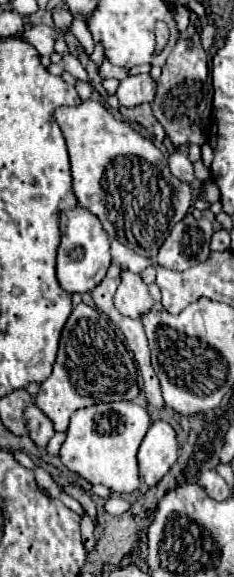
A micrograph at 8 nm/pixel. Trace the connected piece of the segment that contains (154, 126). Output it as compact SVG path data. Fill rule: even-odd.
M140 104L140 106L136 106L136 108L122 108L122 106L118 106L118 110L120 110L120 112L122 112L122 116L124 116L124 118L128 118L130 122L138 122L140 126L144 126L144 128L154 136L156 146L160 146L160 148L162 148L164 128L162 128L162 124L154 118L150 104Z

